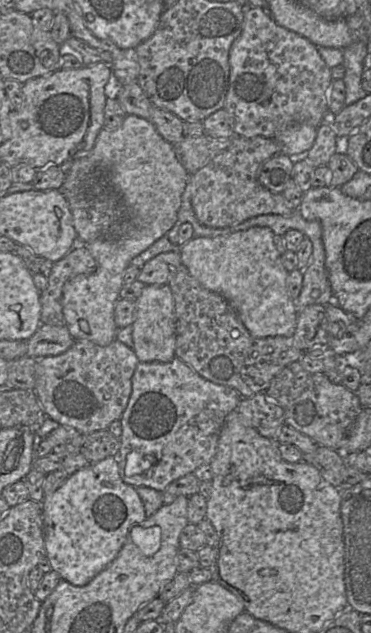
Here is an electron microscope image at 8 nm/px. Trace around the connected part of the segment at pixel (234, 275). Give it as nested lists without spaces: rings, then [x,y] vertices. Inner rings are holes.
[[[251,227],[227,236],[193,237],[181,246],[181,263],[206,289],[220,294],[256,338],[294,336],[298,305],[287,289],[288,271],[269,227]]]

